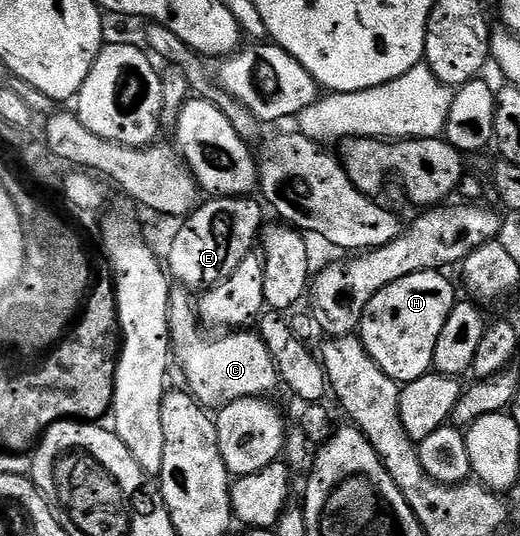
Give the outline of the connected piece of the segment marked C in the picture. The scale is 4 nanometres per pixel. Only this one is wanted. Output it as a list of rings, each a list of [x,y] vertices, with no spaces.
[[[178,285],[172,288],[169,305],[171,348],[176,364],[181,364],[183,369],[185,379],[188,383],[186,386],[190,394],[194,395],[195,399],[198,400],[200,406],[207,409],[218,409],[220,407],[226,407],[235,400],[269,395],[269,392],[275,387],[278,388],[279,382],[275,363],[259,335],[253,331],[231,331],[222,334],[225,336],[215,339],[206,337],[194,306],[192,303],[191,305],[189,303],[189,298],[191,297],[186,288]]]

